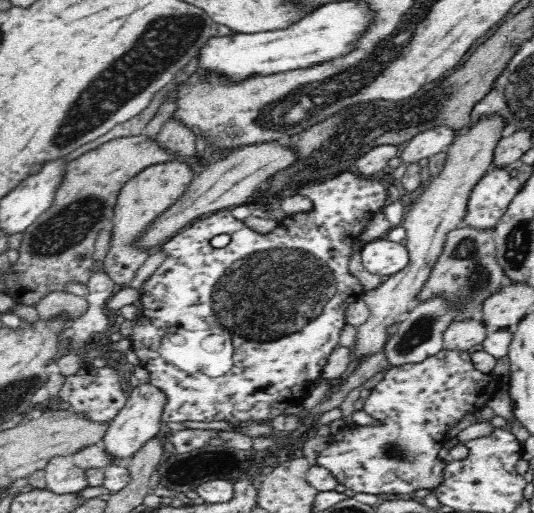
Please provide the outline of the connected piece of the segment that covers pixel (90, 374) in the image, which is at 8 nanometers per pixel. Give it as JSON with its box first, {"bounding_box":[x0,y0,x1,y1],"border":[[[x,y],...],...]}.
{"bounding_box":[58,364,127,422],"border":[[[89,364],[73,375],[66,376],[64,385],[58,392],[59,399],[69,403],[75,412],[87,414],[91,420],[108,422],[117,415],[121,406],[125,405],[127,397],[121,388],[119,374],[113,368],[91,368]]]}

